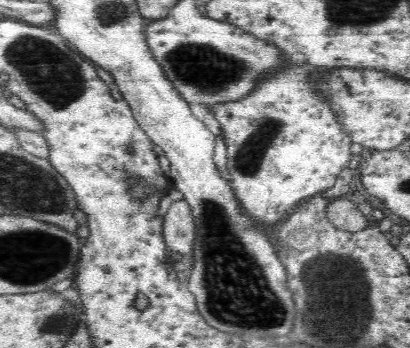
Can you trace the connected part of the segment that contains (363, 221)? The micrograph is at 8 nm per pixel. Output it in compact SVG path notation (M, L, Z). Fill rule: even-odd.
M342 197L328 200L326 216L336 229L349 232L363 231L372 221L359 211L357 201Z

